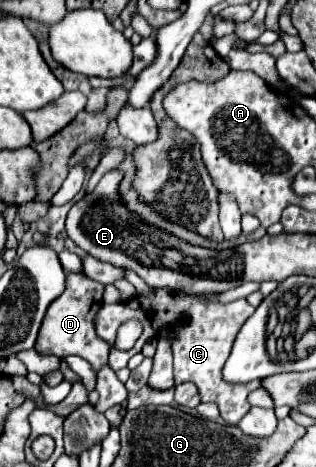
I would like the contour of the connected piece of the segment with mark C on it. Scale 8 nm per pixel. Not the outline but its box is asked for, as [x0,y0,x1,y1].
[95,289,261,425]

